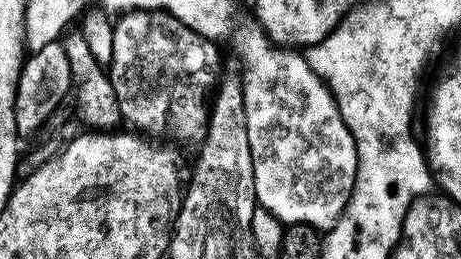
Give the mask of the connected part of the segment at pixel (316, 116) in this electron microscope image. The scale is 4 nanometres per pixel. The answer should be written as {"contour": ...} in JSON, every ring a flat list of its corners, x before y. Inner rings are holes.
{"contour":[[241,25,233,33,233,49,237,52,237,57,241,60,241,90,243,91,243,103,245,104,245,122,247,123,247,135,251,143,251,155,255,163,255,191,257,192,257,204,266,214,275,216,286,226,310,225,312,229,330,231,335,228,337,221,345,213,349,201,353,197,353,187,356,183,357,175,357,147,347,123,340,114,340,107,330,93,328,86,317,77,315,71,308,65,306,58,300,52,292,48,282,47,274,44,270,37,262,29,261,25]]}

